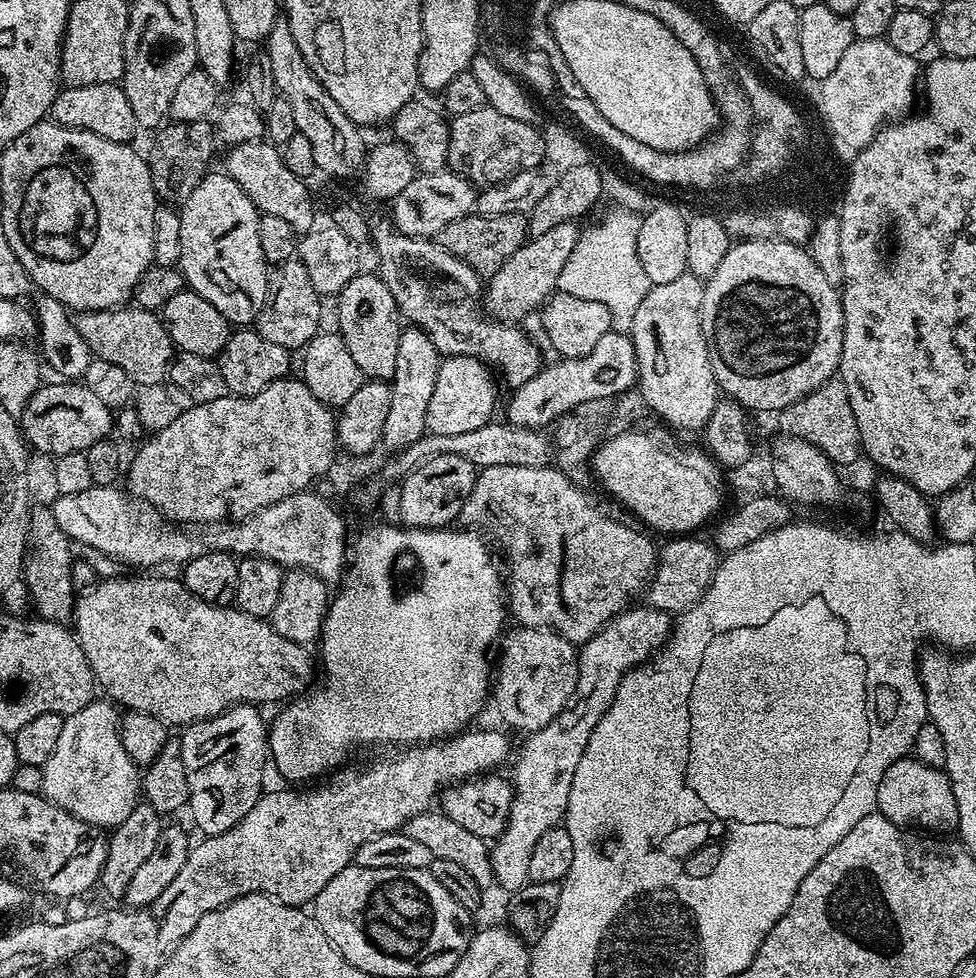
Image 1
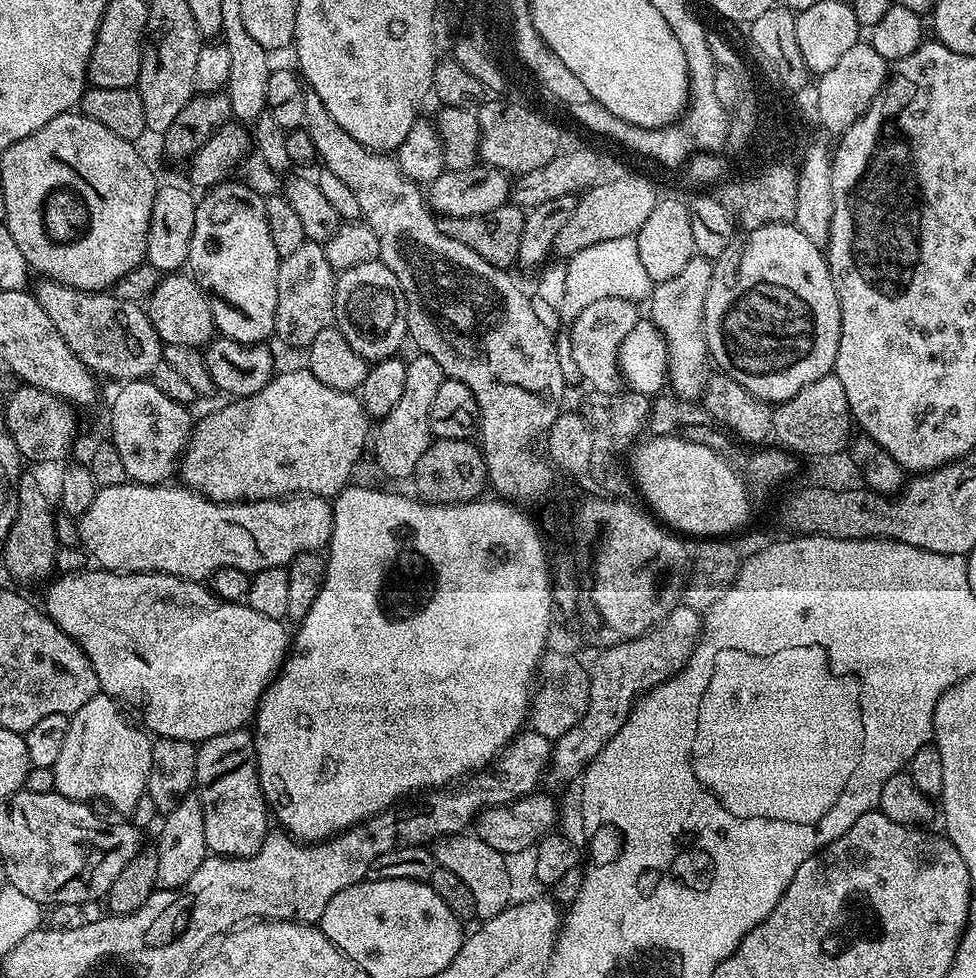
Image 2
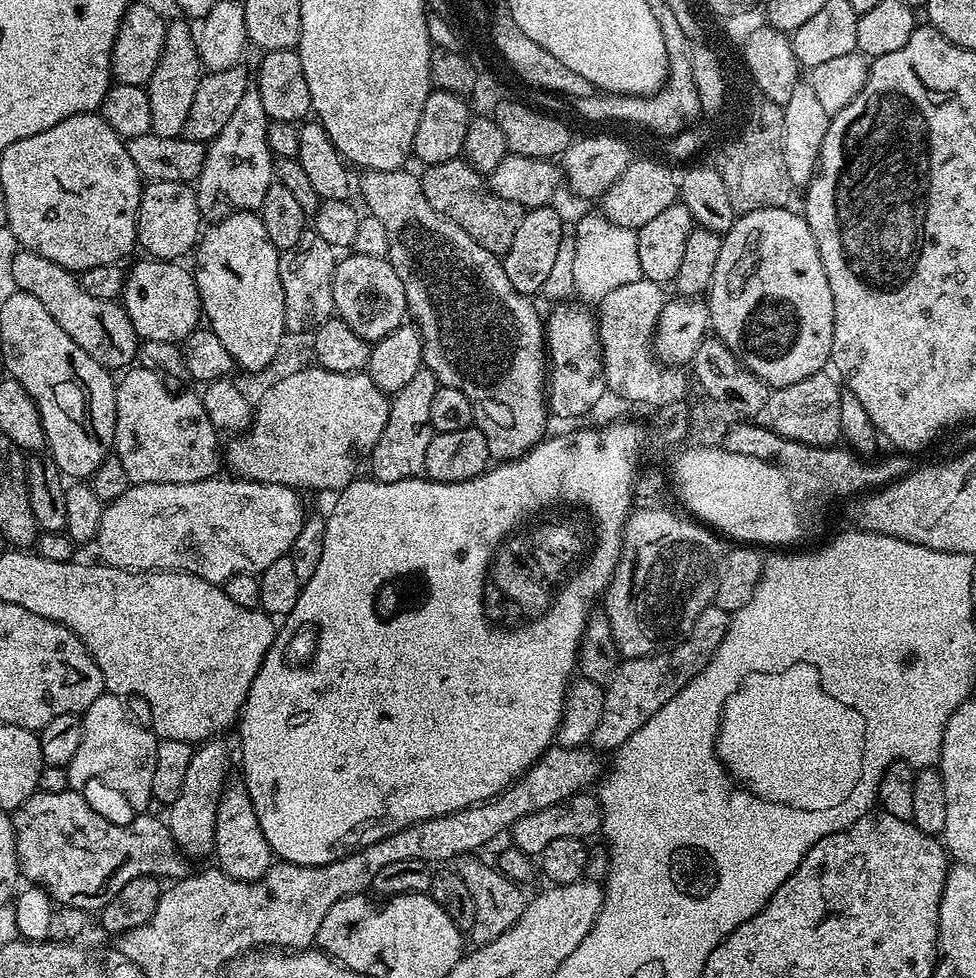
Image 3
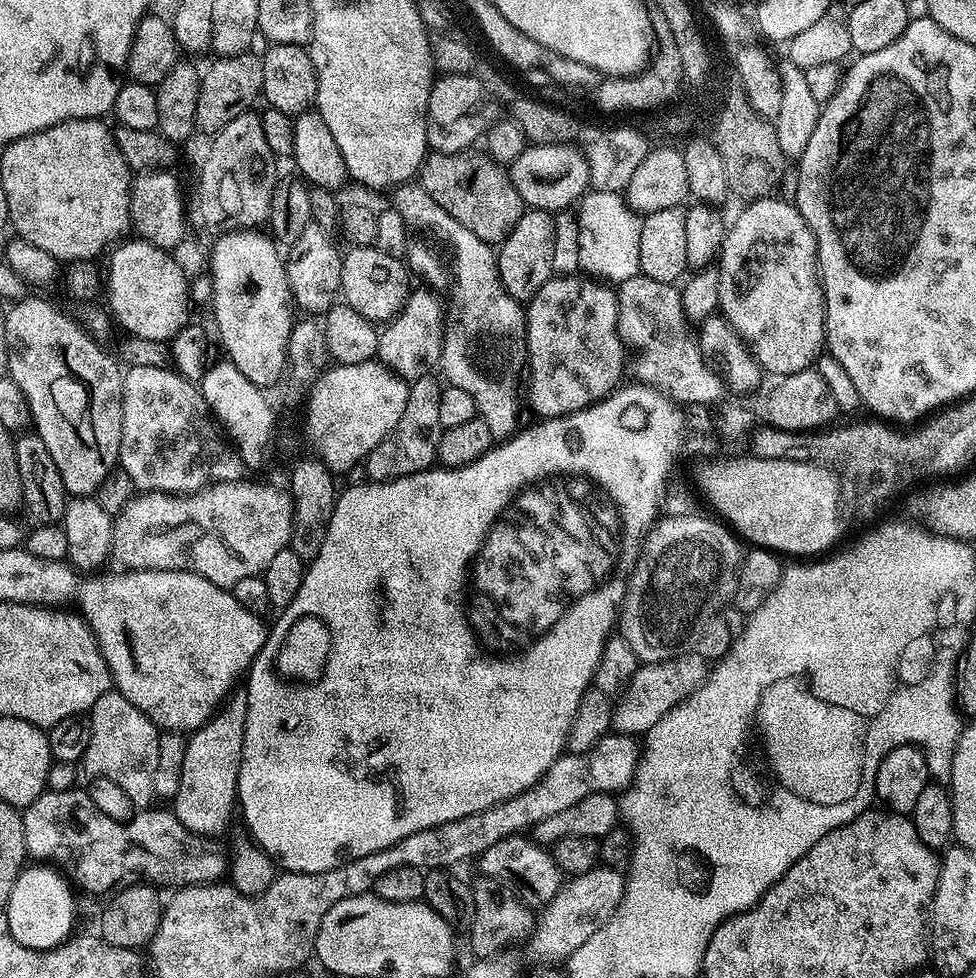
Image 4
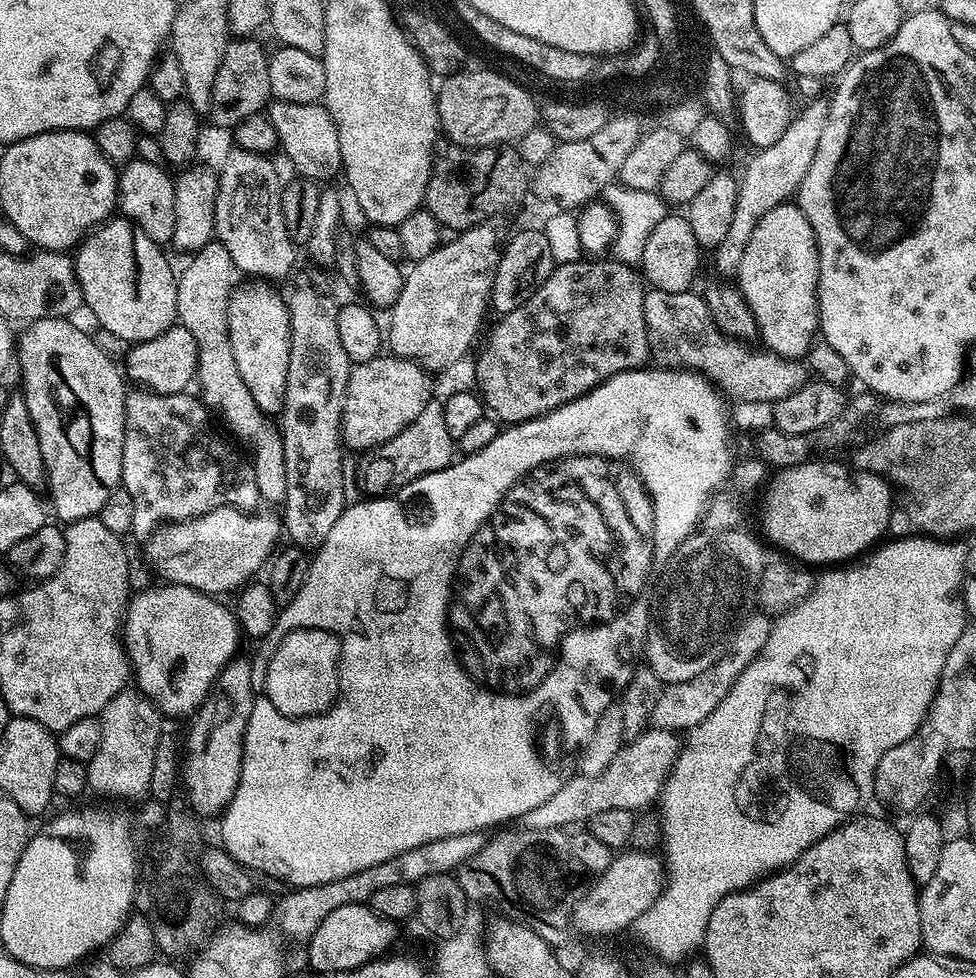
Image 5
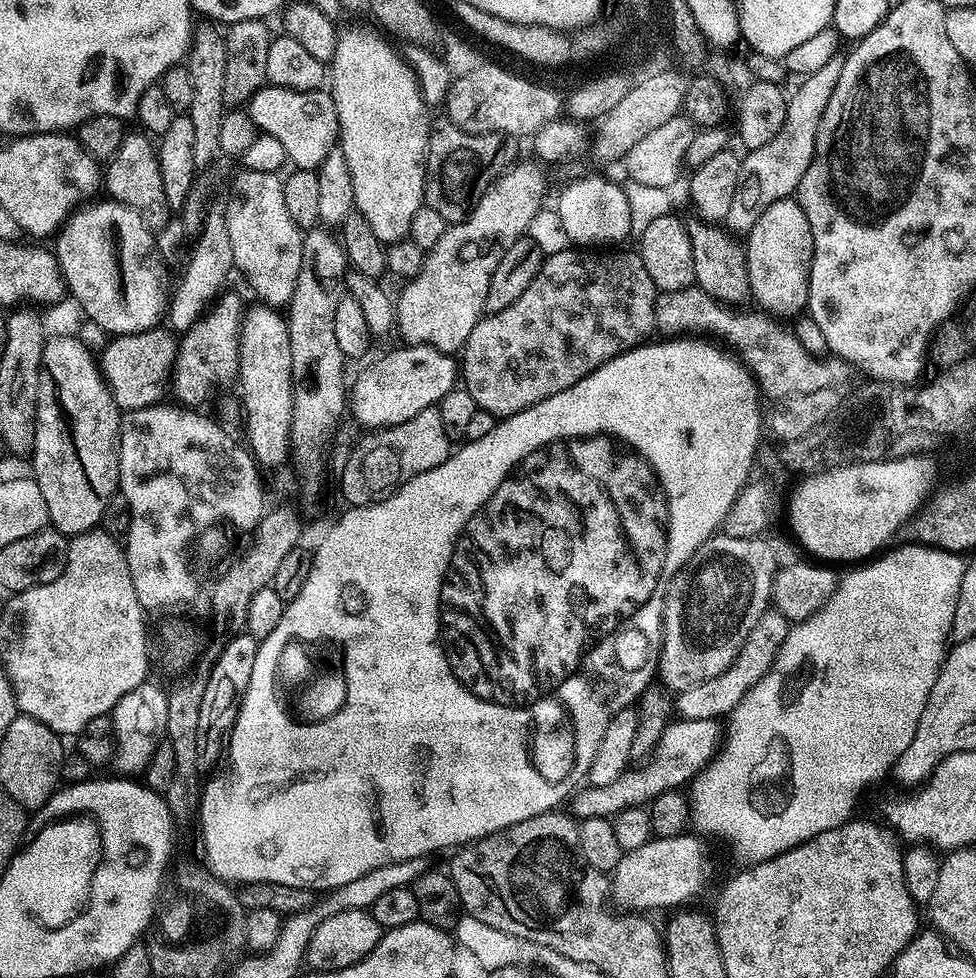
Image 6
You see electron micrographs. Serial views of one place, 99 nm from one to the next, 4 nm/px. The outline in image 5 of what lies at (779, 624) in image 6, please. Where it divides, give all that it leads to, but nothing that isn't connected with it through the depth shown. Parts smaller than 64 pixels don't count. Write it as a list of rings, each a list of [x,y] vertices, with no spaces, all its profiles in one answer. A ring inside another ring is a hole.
[[[756,610],[745,615],[735,629],[730,651],[721,656],[719,662],[713,668],[698,674],[694,678],[690,678],[686,682],[669,684],[661,691],[652,711],[651,727],[668,728],[671,732],[680,734],[699,724],[716,707],[716,703],[730,690],[730,686],[740,677],[744,667],[756,657],[756,653],[766,642],[773,623],[773,617],[763,610]]]

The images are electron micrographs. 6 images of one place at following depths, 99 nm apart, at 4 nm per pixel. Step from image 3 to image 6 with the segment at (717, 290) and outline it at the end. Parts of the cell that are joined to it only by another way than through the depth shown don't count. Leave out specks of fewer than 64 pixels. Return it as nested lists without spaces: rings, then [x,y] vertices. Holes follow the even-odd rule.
[[[789,198],[769,206],[766,214],[762,214],[746,234],[744,253],[752,287],[750,296],[760,303],[757,305],[763,311],[777,318],[792,318],[807,309],[808,275],[814,266],[814,238],[799,200]]]

